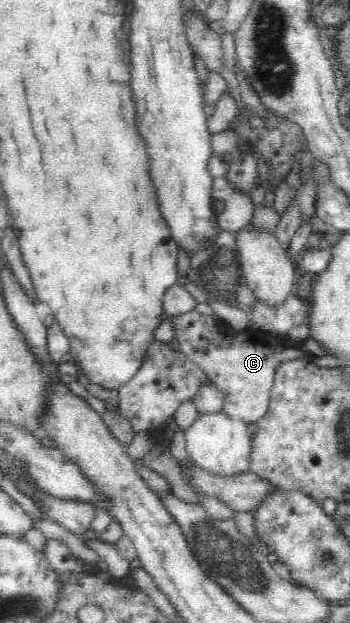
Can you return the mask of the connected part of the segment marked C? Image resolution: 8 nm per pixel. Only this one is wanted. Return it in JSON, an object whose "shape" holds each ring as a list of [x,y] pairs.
{"shape":[[[197,311],[169,317],[169,320],[174,326],[179,351],[201,367],[209,380],[223,391],[225,402],[222,411],[246,423],[256,423],[267,414],[279,365],[310,354],[285,336],[263,336],[259,332],[245,330],[239,331],[239,335],[233,338],[233,330],[221,332],[221,321],[216,322],[216,318]]]}

